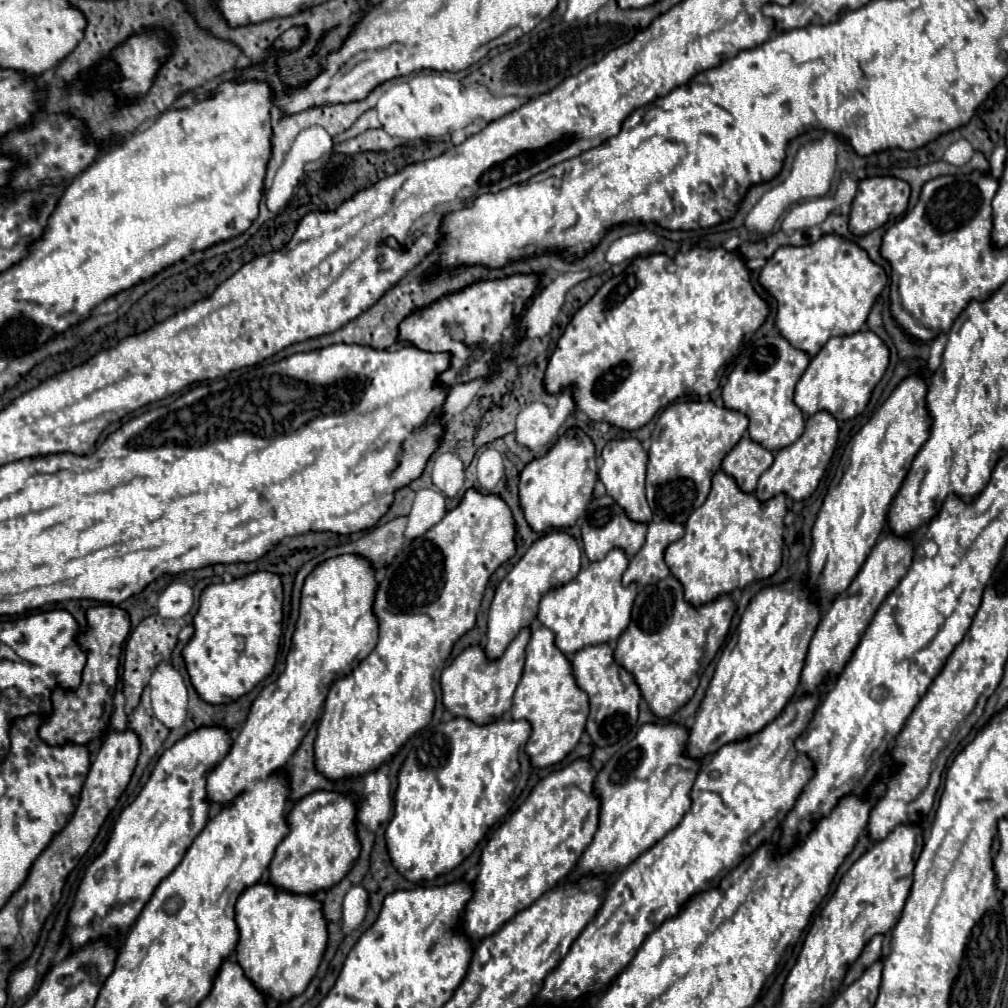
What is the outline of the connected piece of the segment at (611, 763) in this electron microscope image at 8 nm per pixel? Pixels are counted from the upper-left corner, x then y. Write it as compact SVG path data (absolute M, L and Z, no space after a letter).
M678 722L644 724L636 738L620 748L598 772L596 792L600 794L600 824L592 844L582 854L572 876L584 874L618 874L640 852L648 850L656 840L664 838L688 812L688 792L702 764L686 752L690 730Z

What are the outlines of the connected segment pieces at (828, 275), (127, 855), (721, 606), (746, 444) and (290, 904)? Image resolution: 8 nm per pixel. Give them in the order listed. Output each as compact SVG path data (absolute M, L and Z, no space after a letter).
M832 234L808 246L780 246L760 272L760 284L778 302L776 326L780 334L808 356L816 356L832 336L862 330L886 282L884 268L872 262L866 250Z
M202 726L196 728L194 732L186 734L182 740L178 740L172 748L168 748L160 760L154 766L154 772L150 774L146 786L142 788L142 792L138 794L138 798L122 810L112 836L106 844L106 850L88 866L86 876L78 888L74 906L70 910L70 928L66 930L66 934L72 940L72 946L84 946L86 942L98 938L98 936L118 936L124 934L128 930L128 926L138 918L140 910L144 908L144 904L150 900L152 892L156 890L156 886L160 884L160 880L164 880L164 876L168 876L184 858L184 852L190 848L190 844L194 842L194 838L202 832L202 828L206 826L208 818L210 818L210 806L212 800L208 798L208 790L206 790L206 780L210 776L210 772L216 768L216 764L230 752L232 744L230 744L230 732L224 730L222 726Z
M666 576L650 586L638 586L632 622L618 638L614 656L636 678L644 700L656 716L666 718L674 714L694 696L698 688L694 676L714 660L728 636L734 612L736 604L730 594L718 596L698 608L692 606L684 600L684 588L674 576Z
M744 436L736 444L736 448L732 448L732 452L726 454L722 462L722 470L738 482L740 490L754 492L758 478L772 464L772 460L774 456L770 450L754 442L750 436Z
M258 882L246 888L236 902L236 924L240 940L236 960L246 976L276 1000L290 1000L302 994L324 956L328 928L324 908L312 894L294 894L276 888L270 882Z

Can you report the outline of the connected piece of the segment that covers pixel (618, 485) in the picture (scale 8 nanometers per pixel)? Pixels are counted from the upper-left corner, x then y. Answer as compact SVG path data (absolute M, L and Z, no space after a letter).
M634 436L610 440L602 450L602 464L598 470L600 482L606 486L606 492L626 510L626 514L636 522L650 522L650 506L646 502L644 494L644 476L646 476L646 464L648 464L648 452L644 450L642 442Z

